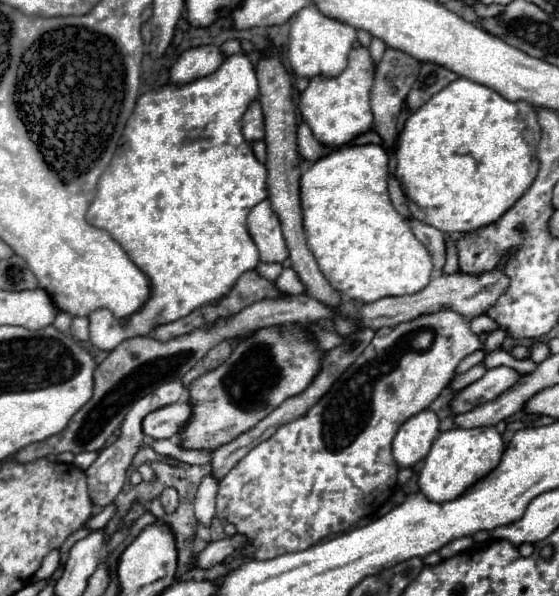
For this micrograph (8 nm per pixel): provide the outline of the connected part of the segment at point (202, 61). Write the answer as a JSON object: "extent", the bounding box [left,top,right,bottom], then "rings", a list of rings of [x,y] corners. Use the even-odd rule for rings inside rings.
{"extent":[168,46,224,86],"rings":[[[218,46],[190,48],[172,66],[168,84],[182,86],[182,84],[194,82],[198,78],[204,78],[204,76],[212,74],[222,62],[224,62],[224,56]]]}

